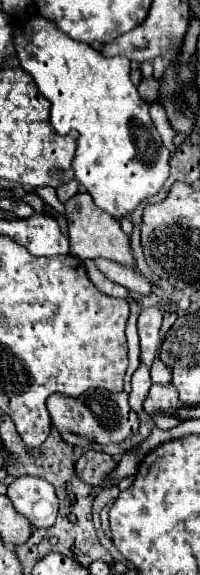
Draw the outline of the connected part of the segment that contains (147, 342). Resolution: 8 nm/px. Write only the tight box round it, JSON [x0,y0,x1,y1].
[138,307,162,365]

